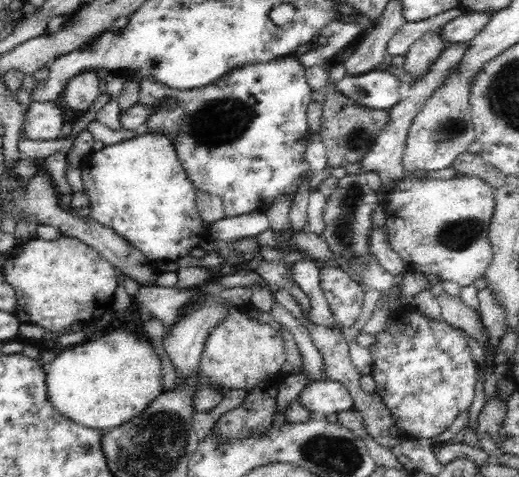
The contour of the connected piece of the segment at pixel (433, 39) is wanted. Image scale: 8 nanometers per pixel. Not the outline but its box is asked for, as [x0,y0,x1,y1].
[403,31,449,80]

